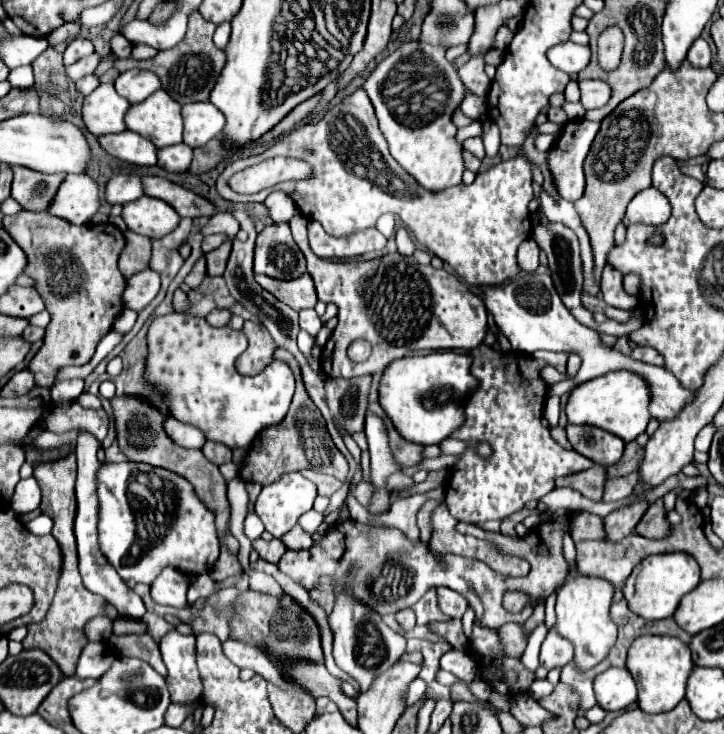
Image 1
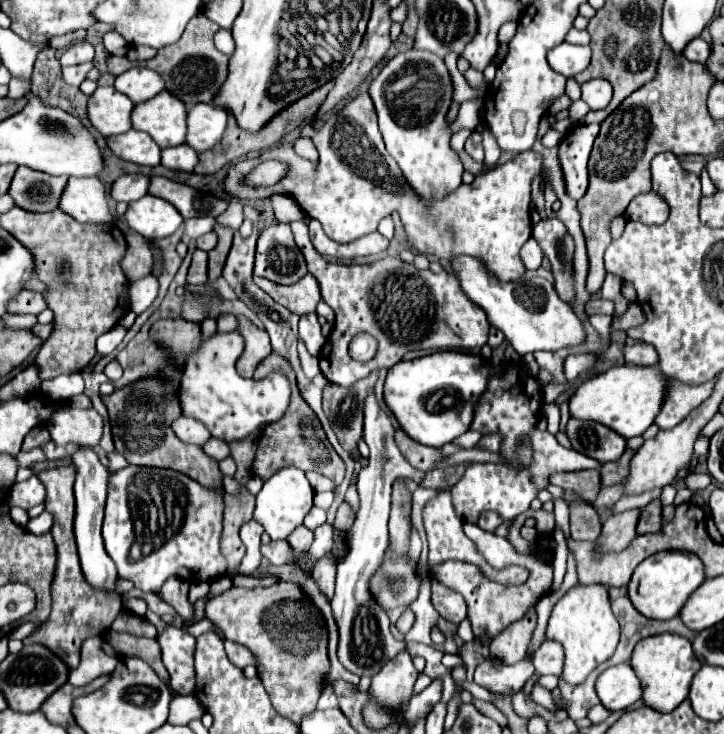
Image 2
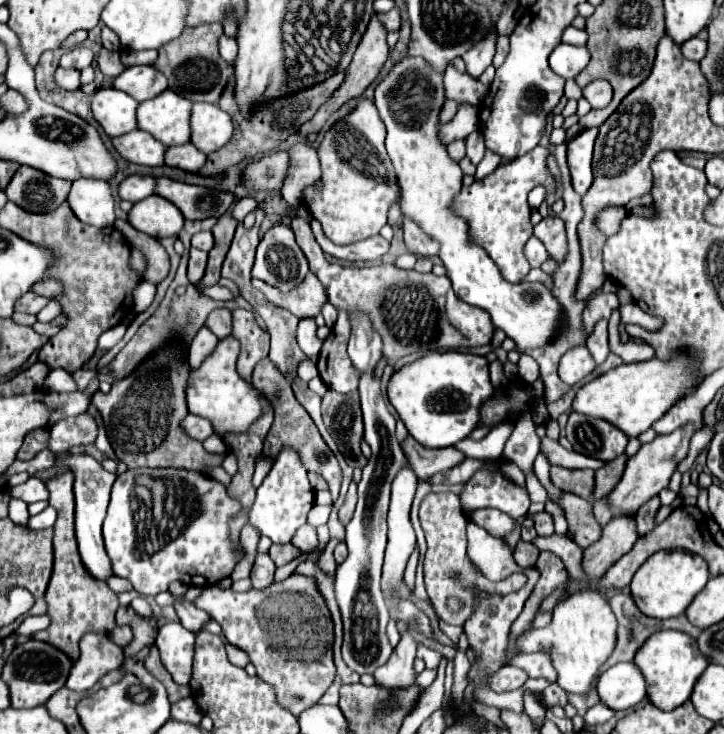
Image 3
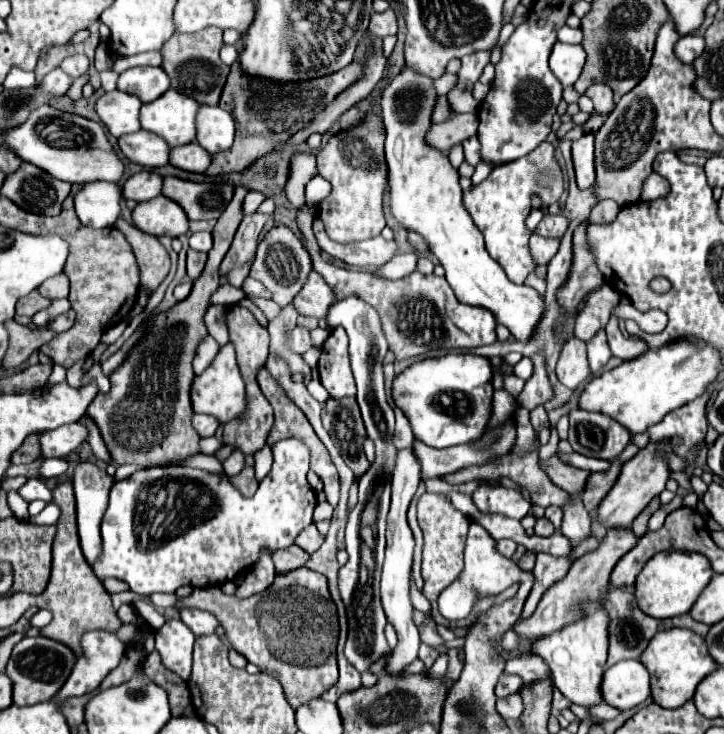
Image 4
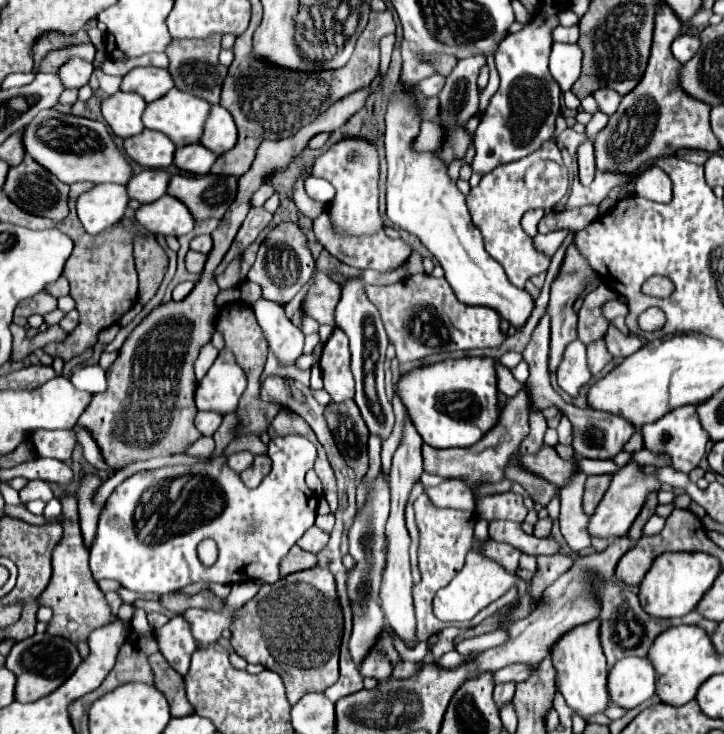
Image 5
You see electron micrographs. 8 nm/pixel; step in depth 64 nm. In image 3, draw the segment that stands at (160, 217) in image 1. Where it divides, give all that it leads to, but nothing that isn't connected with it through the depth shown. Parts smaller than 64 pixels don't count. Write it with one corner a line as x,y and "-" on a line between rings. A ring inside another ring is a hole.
158,194
148,196
148,200
136,202
134,208
128,212
128,222
136,230
152,238
178,236
184,228
182,212
170,200
164,200

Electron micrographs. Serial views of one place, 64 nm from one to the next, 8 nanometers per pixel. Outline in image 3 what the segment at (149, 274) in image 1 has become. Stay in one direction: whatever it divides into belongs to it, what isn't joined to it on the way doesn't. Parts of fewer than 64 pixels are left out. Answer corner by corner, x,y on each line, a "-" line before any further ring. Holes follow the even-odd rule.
142,280
134,288
134,310
136,312
144,312
150,306
150,302
154,300
154,294
156,294
156,286
146,282
146,280

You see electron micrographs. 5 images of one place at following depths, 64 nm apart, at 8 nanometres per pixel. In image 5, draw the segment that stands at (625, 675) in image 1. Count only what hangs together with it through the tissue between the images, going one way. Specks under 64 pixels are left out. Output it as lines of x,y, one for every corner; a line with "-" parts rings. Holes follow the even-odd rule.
624,658
618,660
610,674
612,702
630,710
650,700
656,694
656,670
648,658

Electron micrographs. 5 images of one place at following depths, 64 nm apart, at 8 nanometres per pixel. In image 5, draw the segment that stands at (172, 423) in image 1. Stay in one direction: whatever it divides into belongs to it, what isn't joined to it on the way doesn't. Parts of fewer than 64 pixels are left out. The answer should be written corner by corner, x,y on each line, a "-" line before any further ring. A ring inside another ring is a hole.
198,412
196,414
196,428
204,434
204,436
212,436
216,430
218,430
218,426
222,424
222,414
218,414
218,412

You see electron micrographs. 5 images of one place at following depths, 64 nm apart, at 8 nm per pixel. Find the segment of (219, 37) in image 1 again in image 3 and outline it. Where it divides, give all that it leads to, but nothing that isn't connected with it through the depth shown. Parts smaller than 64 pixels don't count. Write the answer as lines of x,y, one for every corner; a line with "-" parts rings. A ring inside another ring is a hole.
222,36
222,38
220,38
220,56
222,56
228,64
232,64
232,60
236,58
236,54
238,54
238,44
236,44
236,40
234,40
234,38
228,38
228,36

